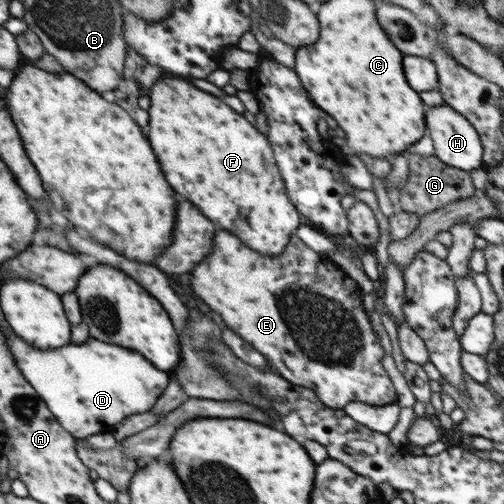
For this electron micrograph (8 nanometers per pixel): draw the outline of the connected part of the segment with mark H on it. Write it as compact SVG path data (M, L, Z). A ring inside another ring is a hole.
M433 106L426 112L426 124L434 142L435 155L447 165L471 173L472 170L485 167L483 146L477 130L466 117L456 112L451 106Z

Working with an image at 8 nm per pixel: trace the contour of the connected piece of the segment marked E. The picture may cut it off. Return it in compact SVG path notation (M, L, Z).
M222 230L222 234L218 234L218 254L214 254L214 256L210 256L209 254L205 260L210 260L210 262L202 262L200 266L197 266L198 270L194 270L194 274L190 278L192 288L194 288L193 291L200 296L202 305L206 306L206 308L212 308L212 311L220 314L225 324L236 332L236 334L239 334L246 342L249 342L260 354L263 354L279 375L282 375L292 384L313 390L318 399L333 409L343 409L349 402L363 402L372 406L384 406L397 402L394 385L392 385L392 381L381 363L382 358L384 358L384 349L382 349L378 335L372 330L370 318L363 306L362 298L364 291L337 264L334 264L334 262L323 254L308 248L295 235L291 236L286 250L280 254L263 255L258 251L250 250L249 247L246 248L234 234L224 232L224 230Z

